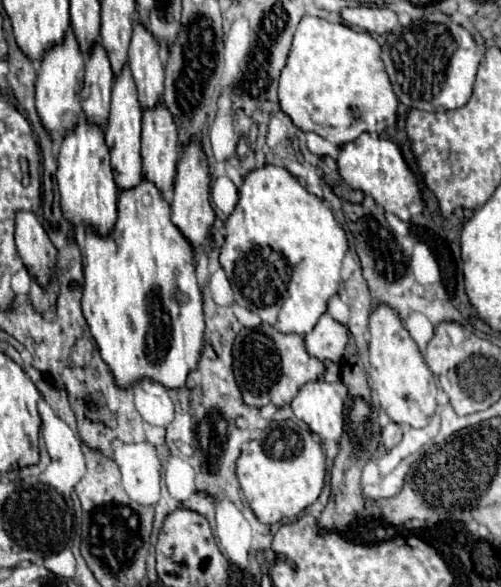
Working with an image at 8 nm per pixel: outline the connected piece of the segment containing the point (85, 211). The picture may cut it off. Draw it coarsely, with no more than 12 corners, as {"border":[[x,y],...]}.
{"border":[[101,125],[61,141],[57,185],[67,221],[107,235],[117,185]]}

